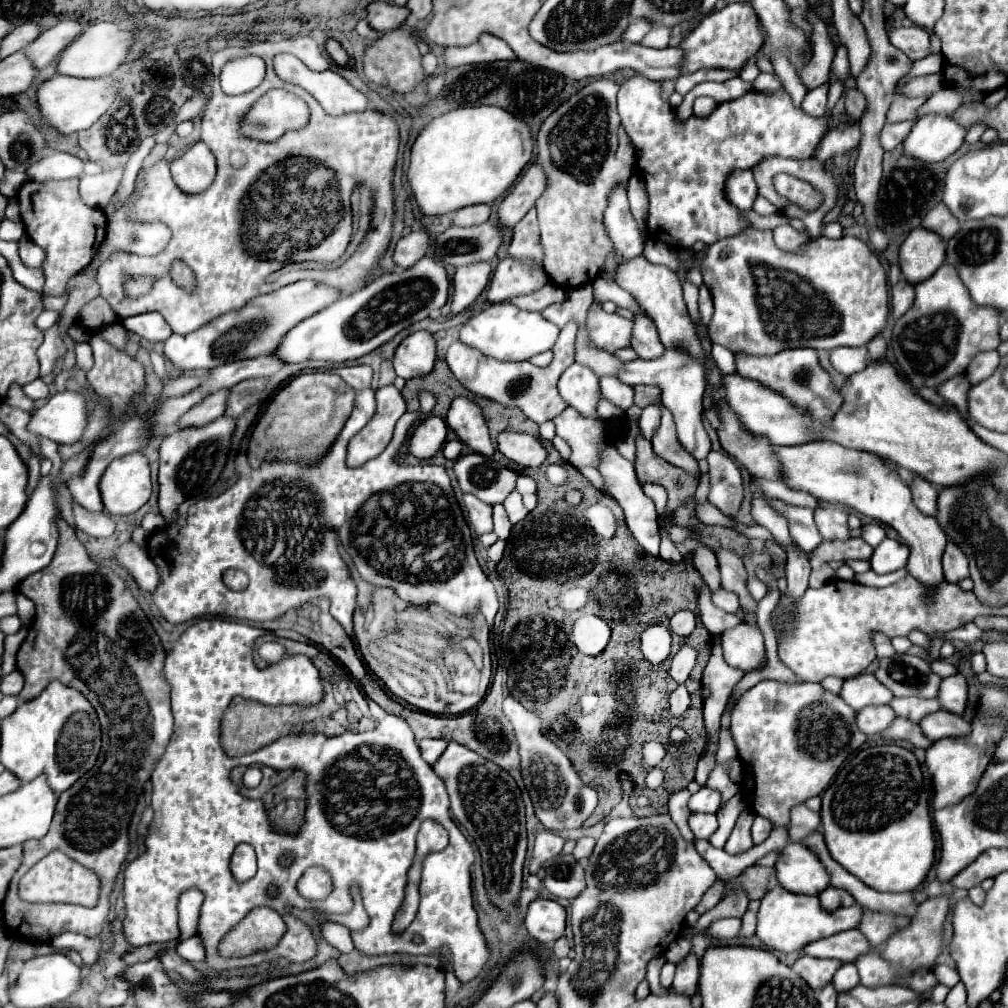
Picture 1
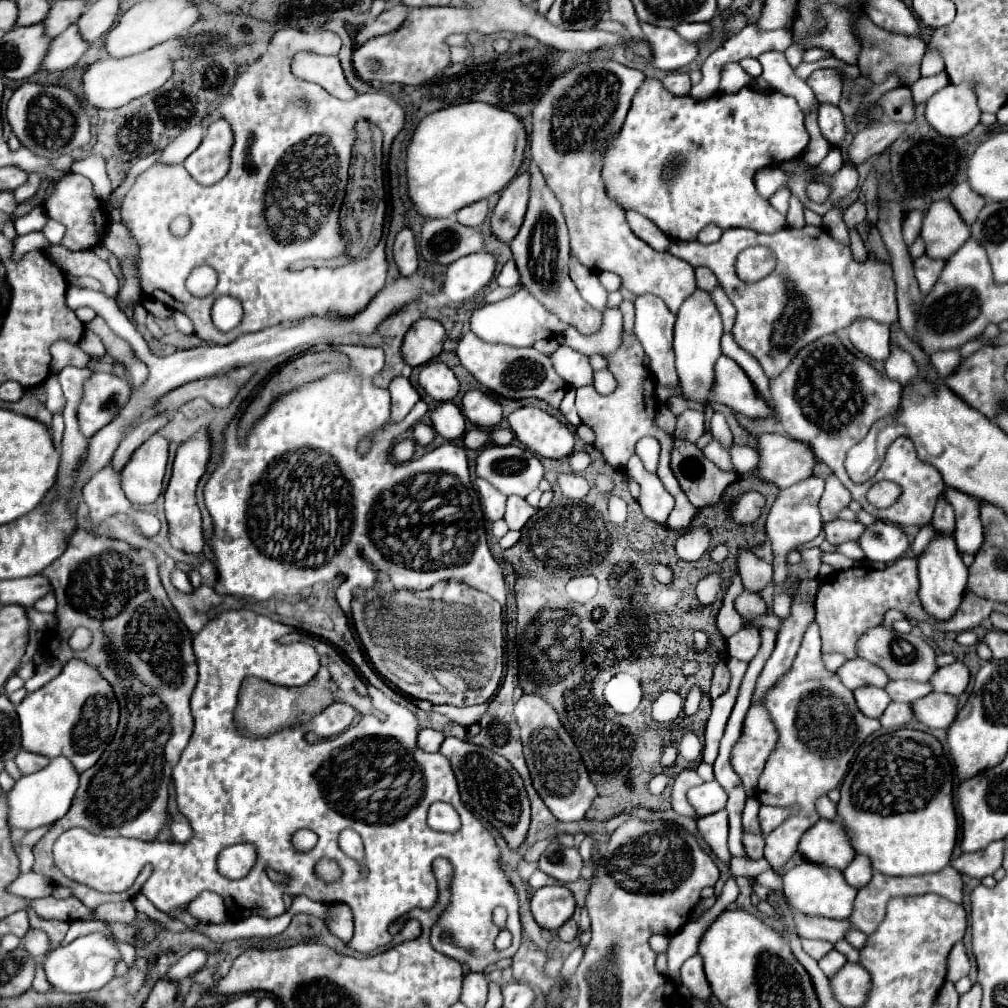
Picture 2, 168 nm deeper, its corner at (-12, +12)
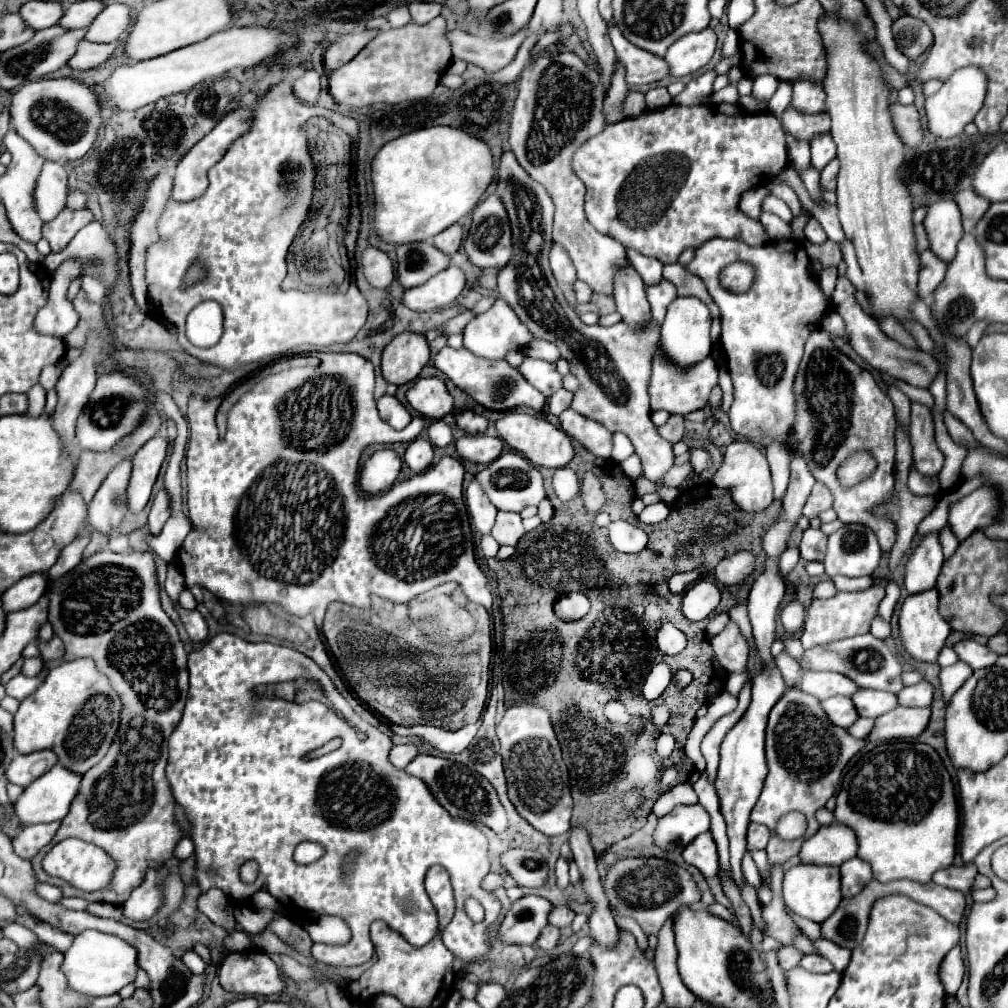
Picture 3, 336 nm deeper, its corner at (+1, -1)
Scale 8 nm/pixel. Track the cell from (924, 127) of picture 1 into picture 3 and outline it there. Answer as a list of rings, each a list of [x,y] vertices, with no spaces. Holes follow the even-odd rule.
[[[974,66],[956,70],[934,96],[926,98],[924,110],[926,110],[928,130],[934,136],[944,138],[944,140],[958,136],[964,130],[964,126],[970,124],[974,120],[974,116],[978,114],[978,110],[984,102],[984,94],[986,94],[986,76],[982,74],[982,70],[978,70]]]

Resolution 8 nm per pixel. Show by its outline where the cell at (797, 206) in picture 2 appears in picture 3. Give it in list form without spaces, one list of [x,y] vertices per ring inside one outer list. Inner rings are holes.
[[[768,196],[762,208],[764,208],[766,212],[772,212],[772,214],[780,216],[782,220],[786,220],[786,224],[792,222],[792,212],[790,212],[790,208],[788,208],[780,198],[776,198],[776,196]]]

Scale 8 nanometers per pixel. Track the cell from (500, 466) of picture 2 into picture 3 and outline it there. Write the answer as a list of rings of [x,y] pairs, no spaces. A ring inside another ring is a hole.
[[[506,452],[500,454],[494,462],[490,462],[482,472],[478,472],[474,476],[482,490],[488,494],[490,502],[498,508],[498,510],[508,510],[508,512],[522,512],[522,508],[526,506],[536,506],[542,498],[546,498],[544,494],[544,486],[542,486],[542,476],[538,472],[538,468],[534,468],[522,454],[518,452]]]

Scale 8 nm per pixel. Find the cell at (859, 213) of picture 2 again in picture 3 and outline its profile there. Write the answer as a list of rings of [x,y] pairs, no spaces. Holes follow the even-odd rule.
[[[828,240],[826,244],[806,244],[806,252],[810,254],[812,260],[818,260],[820,264],[830,264],[830,266],[838,266],[842,262],[842,250],[840,244]]]

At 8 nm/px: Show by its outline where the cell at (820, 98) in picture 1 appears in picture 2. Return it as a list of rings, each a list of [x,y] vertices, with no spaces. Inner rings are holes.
[[[821,105],[819,107],[819,129],[823,133],[823,137],[833,145],[839,147],[839,143],[847,137],[849,129],[845,127],[845,119],[843,113],[839,111],[839,107],[835,105]]]

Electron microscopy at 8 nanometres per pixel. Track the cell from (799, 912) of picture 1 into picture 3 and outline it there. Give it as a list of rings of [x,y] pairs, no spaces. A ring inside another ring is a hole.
[[[798,864],[790,868],[784,874],[784,902],[786,906],[812,922],[824,922],[834,914],[838,908],[842,896],[840,896],[840,872],[832,866],[810,866],[810,864]]]

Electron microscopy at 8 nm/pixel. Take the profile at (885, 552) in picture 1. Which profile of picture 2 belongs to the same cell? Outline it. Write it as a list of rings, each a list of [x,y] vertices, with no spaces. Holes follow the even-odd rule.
[[[875,521],[875,525],[867,525],[863,537],[859,537],[857,543],[869,561],[881,563],[893,563],[909,549],[909,541],[903,529],[895,523],[885,521]]]

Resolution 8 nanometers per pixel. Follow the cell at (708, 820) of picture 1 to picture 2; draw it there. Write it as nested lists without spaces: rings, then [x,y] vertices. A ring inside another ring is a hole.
[[[719,811],[719,813],[713,813],[709,817],[697,819],[697,829],[699,829],[701,837],[705,839],[705,843],[711,847],[711,851],[715,853],[715,857],[721,859],[723,863],[729,863],[731,853],[727,849],[727,835],[729,835],[727,813]]]

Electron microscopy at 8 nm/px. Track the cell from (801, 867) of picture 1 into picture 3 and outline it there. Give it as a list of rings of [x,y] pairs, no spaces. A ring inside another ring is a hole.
[[[830,824],[820,828],[814,836],[810,836],[800,848],[802,864],[816,866],[840,866],[846,860],[854,858],[858,850],[858,842],[854,832],[842,824]]]

